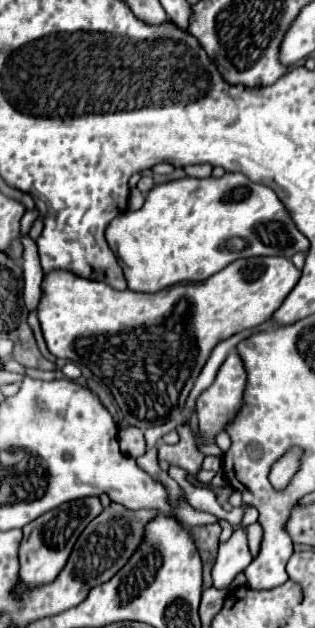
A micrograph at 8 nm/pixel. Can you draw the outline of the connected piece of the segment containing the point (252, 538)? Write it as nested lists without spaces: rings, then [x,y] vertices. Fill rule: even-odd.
[[[253,523],[253,525],[247,527],[248,545],[253,558],[255,558],[259,552],[261,535],[263,535],[263,529],[261,529],[259,523]]]

